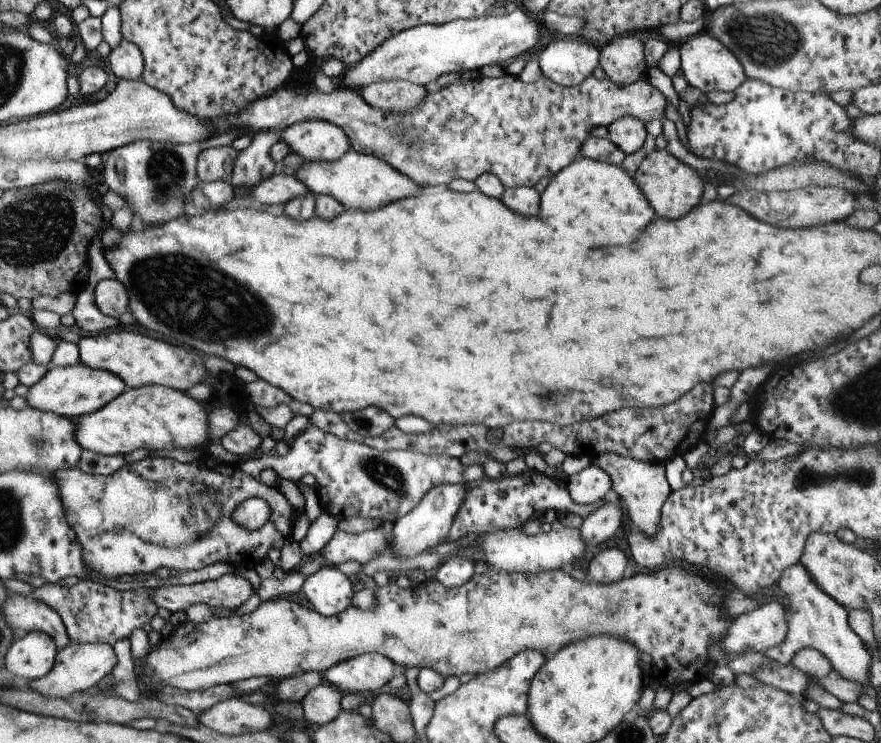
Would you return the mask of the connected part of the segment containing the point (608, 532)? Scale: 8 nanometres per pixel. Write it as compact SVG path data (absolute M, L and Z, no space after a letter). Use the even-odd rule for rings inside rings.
M619 498L604 501L606 503L586 516L578 528L590 555L622 533L623 504Z

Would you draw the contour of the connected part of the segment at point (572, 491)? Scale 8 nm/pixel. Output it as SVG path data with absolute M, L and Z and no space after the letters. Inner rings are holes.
M587 465L565 478L567 492L573 502L586 505L611 495L610 478L595 465Z

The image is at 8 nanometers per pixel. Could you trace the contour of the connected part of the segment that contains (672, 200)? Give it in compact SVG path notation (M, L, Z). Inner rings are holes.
M654 148L650 152L643 152L643 154L643 160L631 174L631 177L657 216L667 218L667 220L675 220L675 218L681 218L683 214L687 214L687 210L699 205L698 202L703 191L703 180L696 171L677 161L665 149L657 150Z

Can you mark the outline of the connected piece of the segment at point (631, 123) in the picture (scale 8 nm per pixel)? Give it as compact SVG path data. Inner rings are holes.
M621 117L606 126L609 140L625 154L641 150L647 136L644 122L633 117Z

